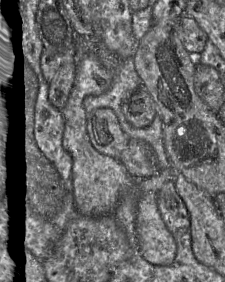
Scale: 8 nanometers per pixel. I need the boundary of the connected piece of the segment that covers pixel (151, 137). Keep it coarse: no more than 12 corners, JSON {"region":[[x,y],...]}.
{"region":[[156,114],[145,128],[116,116],[128,138],[153,148],[160,171],[170,167],[164,148],[162,120]]}

